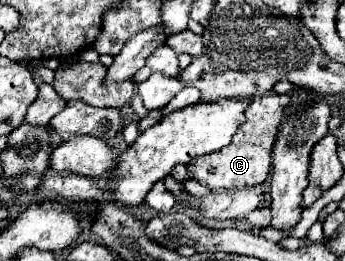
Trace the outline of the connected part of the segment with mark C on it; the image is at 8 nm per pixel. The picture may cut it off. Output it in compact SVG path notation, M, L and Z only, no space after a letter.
M255 96L251 104L245 110L247 120L241 124L239 132L233 136L231 144L223 150L217 150L213 154L199 156L197 160L191 160L187 164L187 178L211 188L239 188L239 186L253 186L253 184L263 184L269 176L271 170L271 152L273 140L277 136L279 124L283 120L283 110L289 104L289 96Z

